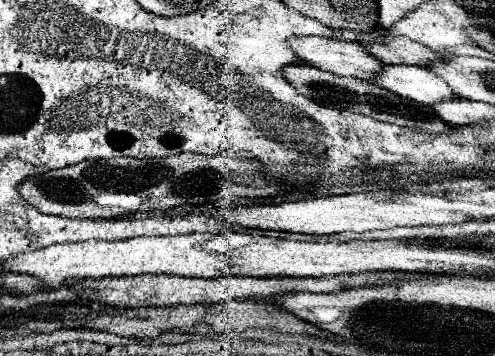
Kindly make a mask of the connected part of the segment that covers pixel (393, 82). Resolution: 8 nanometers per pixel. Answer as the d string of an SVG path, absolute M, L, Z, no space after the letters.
M385 65L383 71L375 75L375 83L401 97L413 99L425 107L431 107L441 101L461 99L451 91L451 87L441 77L423 67Z

